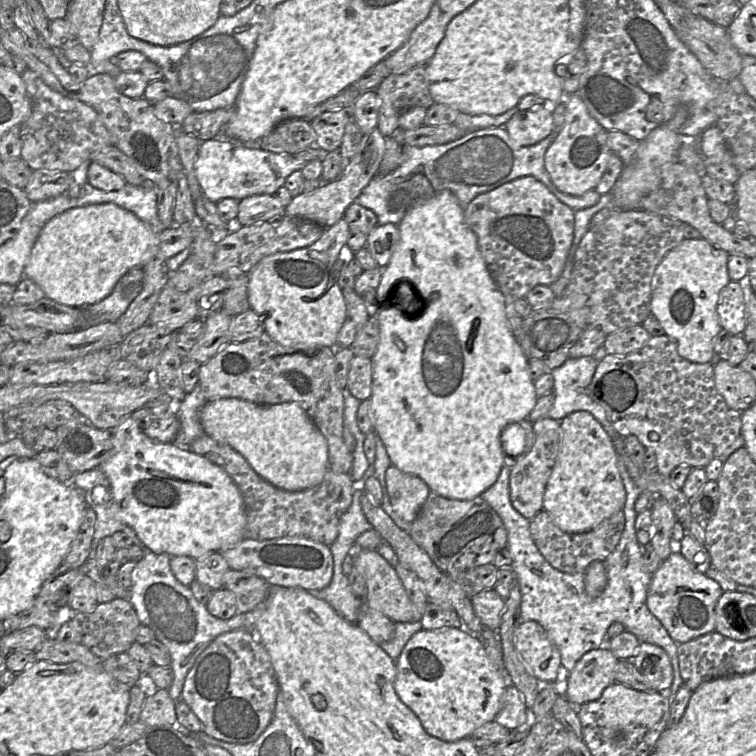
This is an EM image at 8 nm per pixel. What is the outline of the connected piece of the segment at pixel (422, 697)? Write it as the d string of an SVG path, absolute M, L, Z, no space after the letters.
M463 628L420 630L405 644L396 662L395 691L401 701L419 718L425 731L442 741L455 742L469 736L482 725L495 720L504 692L509 683L506 672L501 672L490 660L477 636Z

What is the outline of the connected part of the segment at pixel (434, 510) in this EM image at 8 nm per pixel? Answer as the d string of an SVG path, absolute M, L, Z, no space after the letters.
M430 491L409 532L435 565L453 580L477 566L492 563L495 555L507 546L507 531L494 509L481 497L472 500L449 499Z

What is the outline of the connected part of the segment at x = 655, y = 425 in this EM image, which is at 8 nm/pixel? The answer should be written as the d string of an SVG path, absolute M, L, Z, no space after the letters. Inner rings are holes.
M666 335L652 336L638 351L627 355L607 354L597 365L591 381L591 397L604 409L615 429L623 436L635 435L645 448L655 452L657 471L669 476L681 465L706 467L741 434L742 412L730 408L718 392L714 380L714 366L691 362L681 357L675 340ZM649 433L659 435L657 441L649 439Z

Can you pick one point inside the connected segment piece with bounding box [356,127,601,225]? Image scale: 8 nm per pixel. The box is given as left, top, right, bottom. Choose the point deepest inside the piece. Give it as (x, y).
(483, 159)

